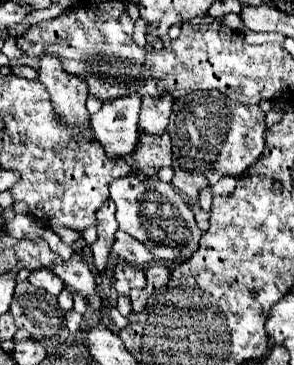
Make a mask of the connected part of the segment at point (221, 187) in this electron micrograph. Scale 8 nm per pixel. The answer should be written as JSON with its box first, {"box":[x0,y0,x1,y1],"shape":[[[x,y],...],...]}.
{"box":[211,176,237,194],"shape":[[[232,176],[221,178],[214,186],[211,186],[213,194],[232,194],[236,188],[237,180]]]}

